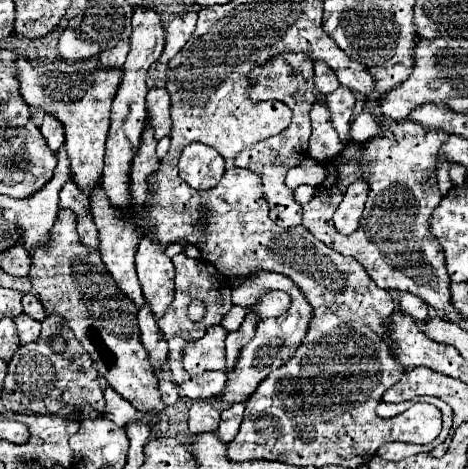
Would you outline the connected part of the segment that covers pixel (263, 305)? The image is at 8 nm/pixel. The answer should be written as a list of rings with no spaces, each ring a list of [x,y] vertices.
[[[274,290],[270,294],[264,294],[262,300],[254,306],[260,318],[278,318],[288,312],[290,308],[290,296],[284,291]]]

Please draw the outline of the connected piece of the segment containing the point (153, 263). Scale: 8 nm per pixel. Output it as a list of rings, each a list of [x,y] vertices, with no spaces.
[[[146,234],[138,246],[136,254],[136,272],[156,318],[166,312],[174,298],[174,264],[164,254],[166,244],[154,242],[152,234]]]

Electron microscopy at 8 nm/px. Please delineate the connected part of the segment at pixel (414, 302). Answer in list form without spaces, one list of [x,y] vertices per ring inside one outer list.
[[[396,292],[396,300],[398,300],[398,308],[404,314],[412,316],[414,320],[422,322],[428,318],[428,304],[422,298],[418,298],[414,294],[406,294],[406,292]]]

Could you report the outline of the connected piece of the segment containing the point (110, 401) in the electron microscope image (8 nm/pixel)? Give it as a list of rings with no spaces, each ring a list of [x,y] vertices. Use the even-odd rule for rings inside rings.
[[[110,386],[104,390],[104,398],[106,398],[104,418],[112,420],[116,426],[126,426],[128,422],[136,422],[142,418],[142,414],[138,414],[138,410],[134,406],[130,406],[130,402],[126,402]]]

